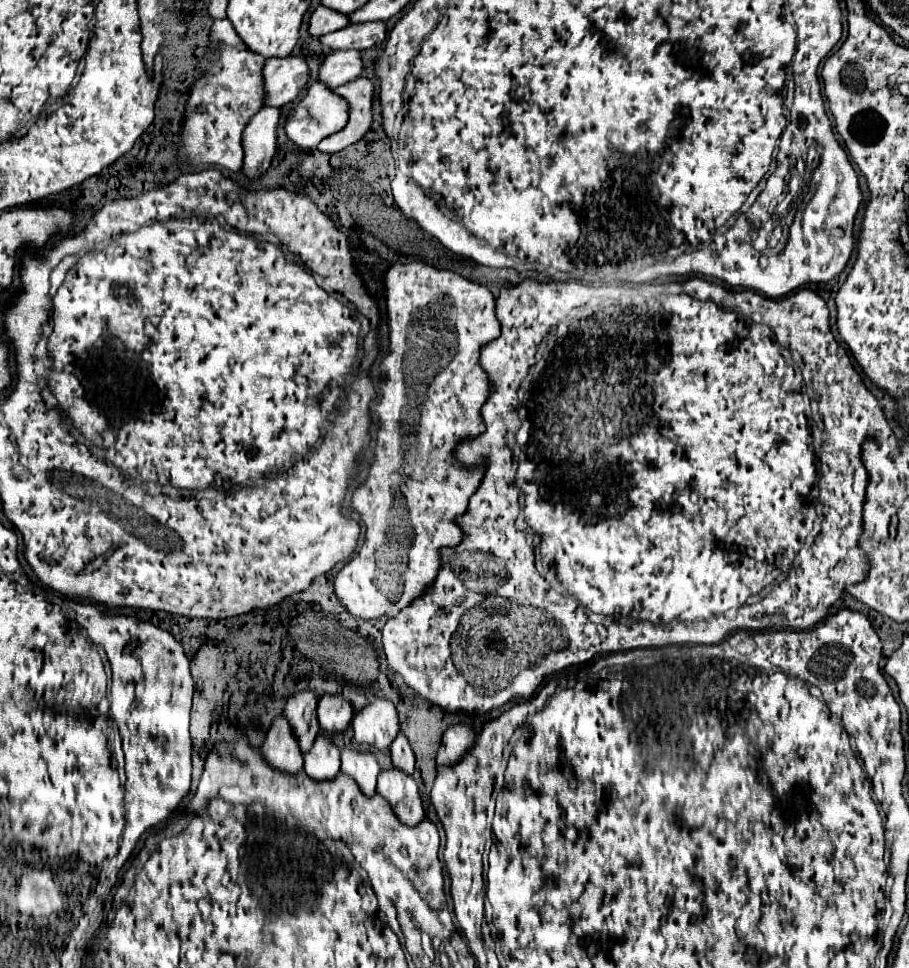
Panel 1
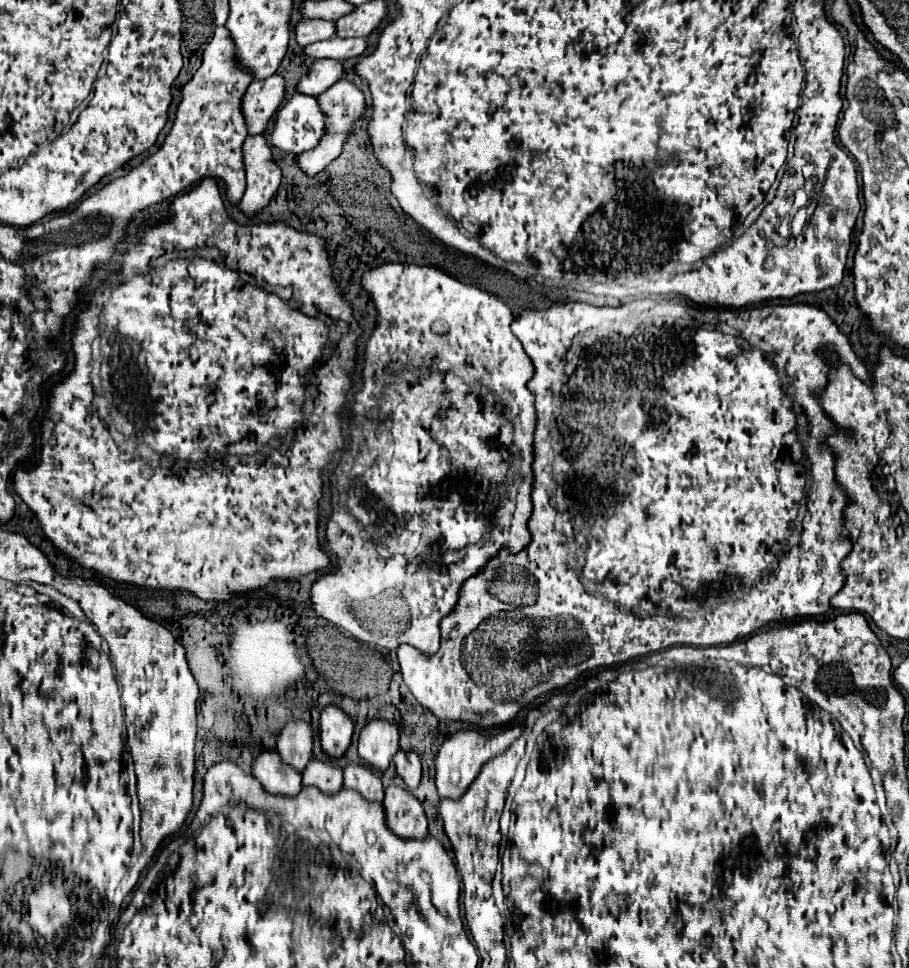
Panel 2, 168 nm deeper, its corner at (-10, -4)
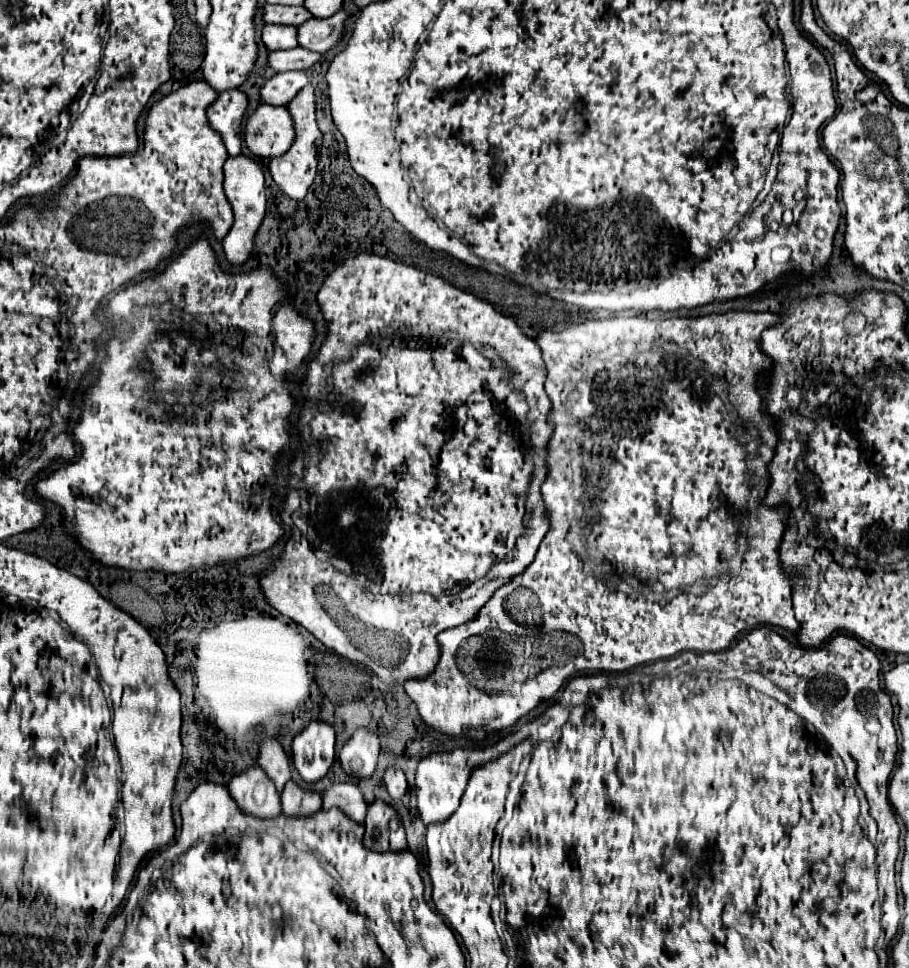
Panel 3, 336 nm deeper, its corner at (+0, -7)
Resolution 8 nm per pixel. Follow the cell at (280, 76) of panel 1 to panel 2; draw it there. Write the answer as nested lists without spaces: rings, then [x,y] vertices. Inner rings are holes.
[[[281,75],[253,81],[243,97],[243,115],[247,121],[249,135],[263,133],[271,117],[281,107],[285,95],[285,79]]]

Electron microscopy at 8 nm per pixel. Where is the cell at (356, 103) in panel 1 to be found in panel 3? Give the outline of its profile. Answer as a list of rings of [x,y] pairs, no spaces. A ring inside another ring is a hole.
[[[309,84],[289,104],[285,104],[289,108],[289,114],[293,116],[293,126],[295,126],[295,132],[297,132],[297,140],[293,140],[293,146],[289,148],[289,152],[285,152],[277,158],[271,158],[269,164],[267,164],[267,170],[269,170],[271,178],[275,180],[275,184],[279,186],[279,190],[295,202],[301,202],[307,196],[309,186],[313,184],[315,174],[317,174],[315,156],[321,148],[321,132],[315,124],[315,106],[313,104],[315,104],[315,96],[313,96],[313,88]]]

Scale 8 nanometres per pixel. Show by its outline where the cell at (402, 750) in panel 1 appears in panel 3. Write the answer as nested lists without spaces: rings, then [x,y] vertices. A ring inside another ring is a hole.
[[[387,768],[385,776],[383,776],[383,784],[385,784],[385,788],[393,800],[401,800],[403,794],[407,792],[407,780],[405,780],[403,770]]]

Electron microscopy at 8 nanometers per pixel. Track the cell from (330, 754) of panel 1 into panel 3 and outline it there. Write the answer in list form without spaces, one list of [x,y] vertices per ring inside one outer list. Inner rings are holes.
[[[287,782],[281,792],[281,814],[285,816],[311,816],[321,810],[321,794],[307,792],[295,782]]]

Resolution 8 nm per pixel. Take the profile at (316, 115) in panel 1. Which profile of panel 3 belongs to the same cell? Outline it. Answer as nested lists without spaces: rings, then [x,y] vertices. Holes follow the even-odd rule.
[[[259,106],[245,122],[245,144],[259,158],[281,156],[293,144],[293,136],[293,120],[283,106]]]

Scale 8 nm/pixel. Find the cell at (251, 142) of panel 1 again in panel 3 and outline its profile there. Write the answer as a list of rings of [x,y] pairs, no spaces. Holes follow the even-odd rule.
[[[239,154],[235,158],[227,158],[223,170],[225,170],[223,190],[225,190],[229,204],[233,206],[233,214],[235,214],[235,224],[223,240],[223,252],[225,252],[225,258],[231,266],[243,266],[251,256],[253,236],[255,236],[255,232],[265,216],[265,204],[267,204],[265,176],[261,172],[261,166],[243,154]]]

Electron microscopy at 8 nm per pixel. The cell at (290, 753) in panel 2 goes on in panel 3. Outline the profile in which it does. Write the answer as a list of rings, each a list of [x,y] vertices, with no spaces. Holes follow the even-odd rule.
[[[265,738],[261,742],[255,766],[259,766],[271,778],[271,782],[279,792],[283,790],[285,782],[291,778],[291,760],[275,738]]]

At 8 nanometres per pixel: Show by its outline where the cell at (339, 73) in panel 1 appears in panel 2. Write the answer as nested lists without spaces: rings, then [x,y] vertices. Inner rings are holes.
[[[319,59],[309,67],[309,73],[299,81],[297,89],[299,93],[307,93],[307,95],[319,95],[325,93],[331,85],[335,85],[335,81],[341,81],[345,77],[345,67],[343,63],[335,61],[335,59]]]

